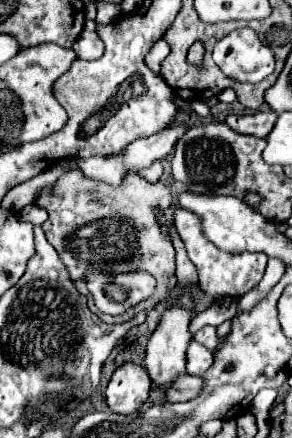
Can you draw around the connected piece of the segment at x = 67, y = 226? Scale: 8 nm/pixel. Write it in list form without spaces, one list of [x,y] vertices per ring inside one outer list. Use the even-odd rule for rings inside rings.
[[[67,172],[57,180],[53,188],[47,188],[37,198],[37,204],[47,208],[47,242],[59,252],[59,258],[69,270],[71,280],[79,288],[77,292],[87,298],[87,304],[93,314],[97,314],[97,308],[93,304],[93,296],[85,288],[83,274],[89,268],[95,270],[113,270],[113,272],[127,272],[127,270],[145,270],[157,280],[157,290],[153,298],[143,300],[135,308],[129,308],[123,316],[109,316],[99,312],[97,316],[103,322],[113,324],[113,320],[129,322],[137,312],[145,310],[149,312],[157,302],[165,300],[175,288],[177,288],[177,276],[175,276],[175,248],[171,244],[171,238],[167,234],[167,228],[161,226],[155,216],[153,208],[161,206],[163,210],[171,204],[173,196],[169,194],[167,186],[157,182],[149,184],[135,172],[127,172],[123,178],[123,184],[119,188],[111,188],[109,184],[91,184],[83,176],[83,172]]]

